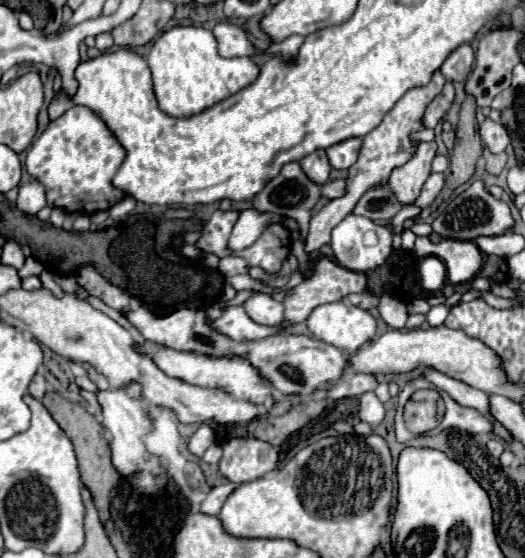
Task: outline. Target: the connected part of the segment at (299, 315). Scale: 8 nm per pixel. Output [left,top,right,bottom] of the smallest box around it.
[284,257,366,329]

